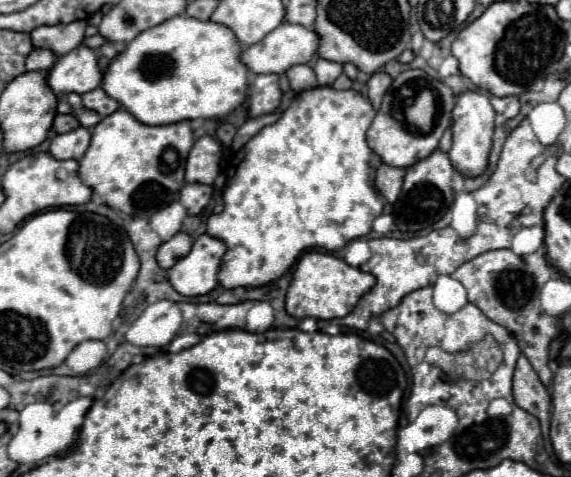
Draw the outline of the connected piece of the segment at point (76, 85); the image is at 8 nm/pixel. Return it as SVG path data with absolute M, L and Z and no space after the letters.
M80 45L70 53L58 57L54 67L48 73L48 87L58 95L64 97L68 93L88 93L96 89L102 81L102 71L98 69L98 55Z

